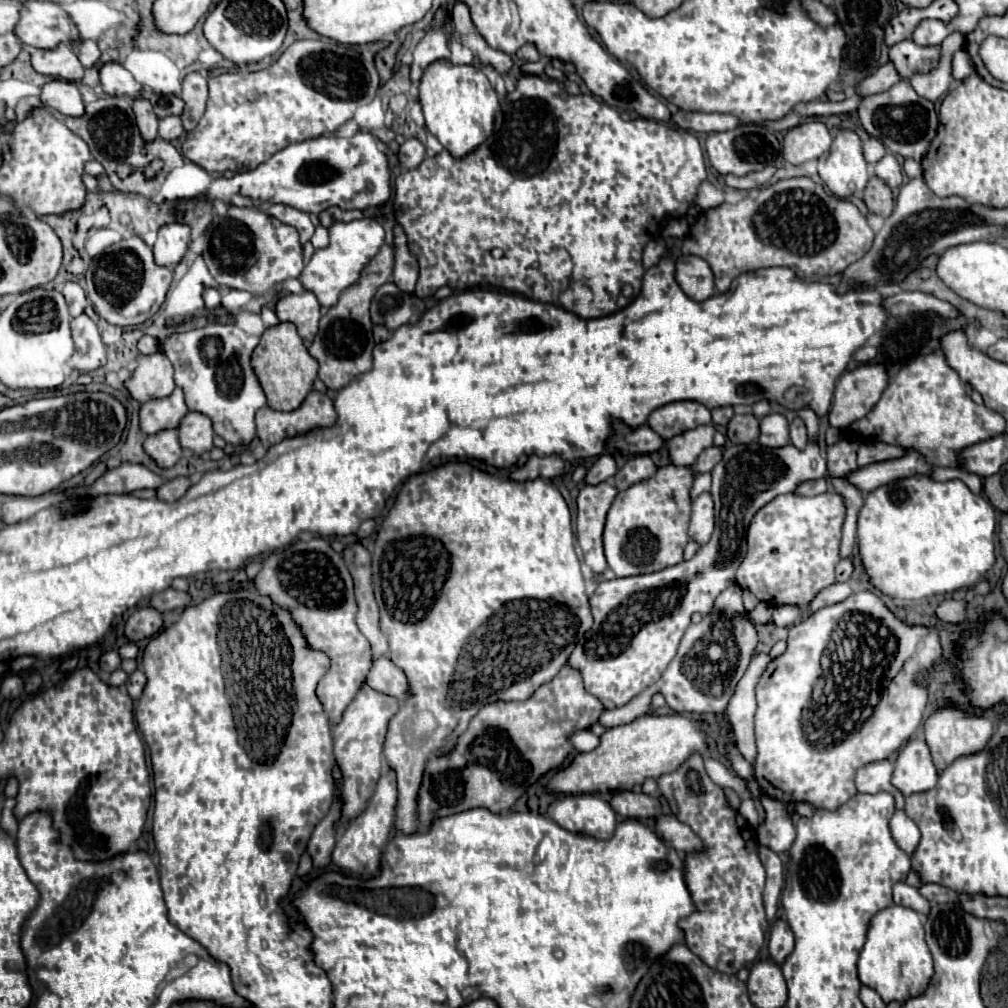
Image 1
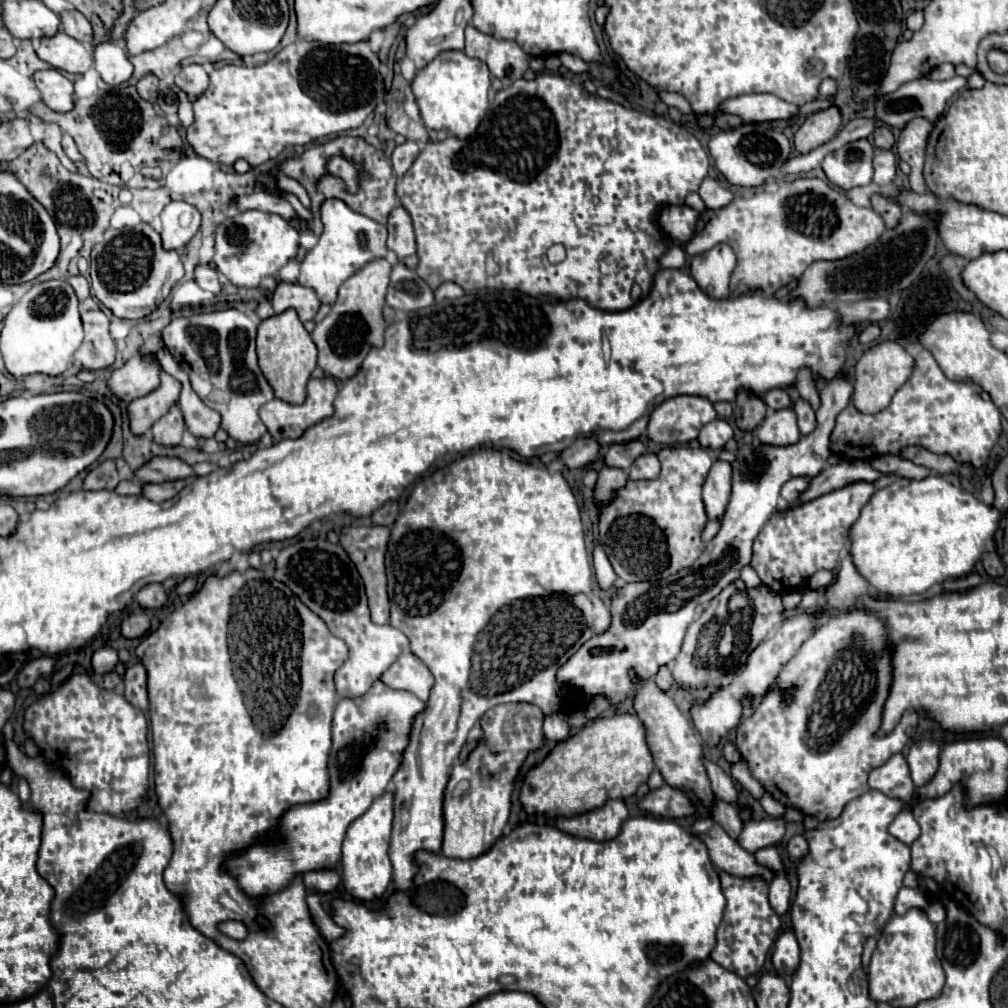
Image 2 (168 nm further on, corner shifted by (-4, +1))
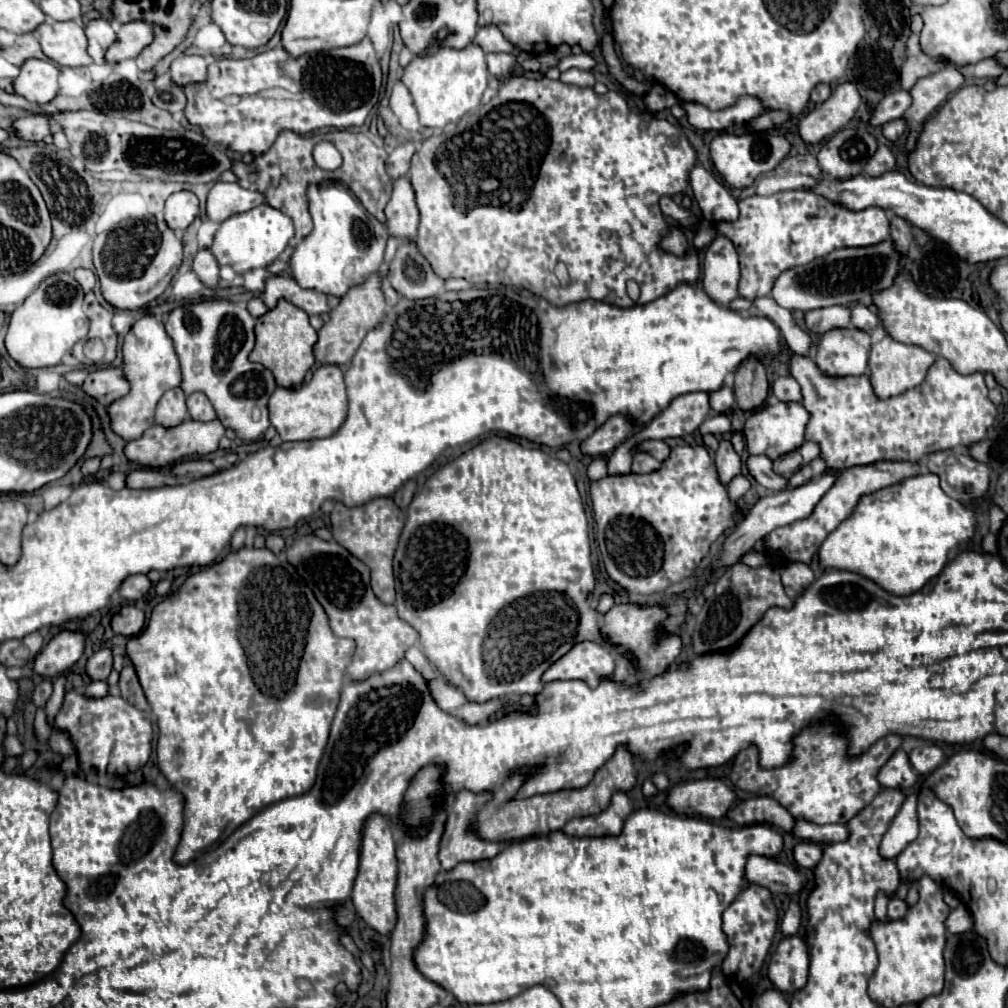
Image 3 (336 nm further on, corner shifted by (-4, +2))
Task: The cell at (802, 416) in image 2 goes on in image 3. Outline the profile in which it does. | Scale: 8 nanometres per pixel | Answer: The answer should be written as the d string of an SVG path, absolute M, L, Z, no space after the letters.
M792 355L788 371L802 387L802 405L812 413L806 441L814 441L820 447L820 457L832 473L882 459L920 461L928 453L968 447L984 439L996 419L996 407L988 399L984 375L960 375L944 357L936 359L920 387L888 399L880 399L874 393L868 373L830 377L818 369L812 357Z

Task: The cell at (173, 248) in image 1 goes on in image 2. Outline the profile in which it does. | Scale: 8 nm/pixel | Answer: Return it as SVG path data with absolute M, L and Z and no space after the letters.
M170 202L162 212L162 246L164 250L182 252L200 228L200 214L188 202Z

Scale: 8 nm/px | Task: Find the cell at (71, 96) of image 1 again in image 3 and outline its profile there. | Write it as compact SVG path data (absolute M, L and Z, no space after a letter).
M26 59L20 67L20 75L12 83L14 93L44 105L58 93L58 65L42 59Z

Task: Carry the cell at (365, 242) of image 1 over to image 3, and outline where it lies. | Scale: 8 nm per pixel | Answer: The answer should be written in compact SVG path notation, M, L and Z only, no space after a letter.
M334 181L328 185L310 185L306 195L314 229L300 245L296 245L290 257L292 277L304 289L342 297L350 287L362 285L366 277L378 271L390 237L388 229L364 209L346 183Z

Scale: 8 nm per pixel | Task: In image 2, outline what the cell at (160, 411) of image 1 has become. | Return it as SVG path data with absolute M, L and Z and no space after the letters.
M162 372L160 380L162 380L162 384L160 384L160 388L156 388L156 392L142 396L140 400L134 400L128 406L130 430L134 434L148 432L158 418L162 418L174 404L178 404L182 384L166 372Z

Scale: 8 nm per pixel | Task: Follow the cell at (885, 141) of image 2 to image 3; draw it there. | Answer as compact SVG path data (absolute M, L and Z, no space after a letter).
M894 119L894 121L888 121L884 127L884 137L890 139L890 141L896 141L904 131L906 131L906 121L904 119Z

